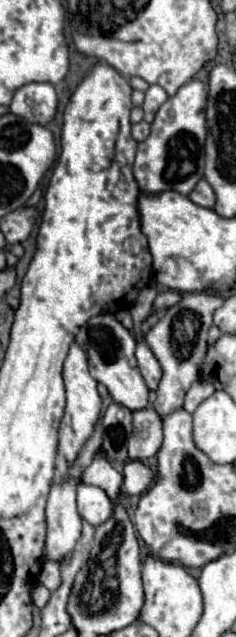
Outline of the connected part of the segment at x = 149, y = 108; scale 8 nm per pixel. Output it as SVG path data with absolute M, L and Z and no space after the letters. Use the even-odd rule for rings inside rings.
M151 85L151 87L145 91L143 113L145 113L145 121L147 121L147 123L153 123L155 113L157 113L157 109L165 103L165 99L167 99L167 93L165 93L159 85Z

